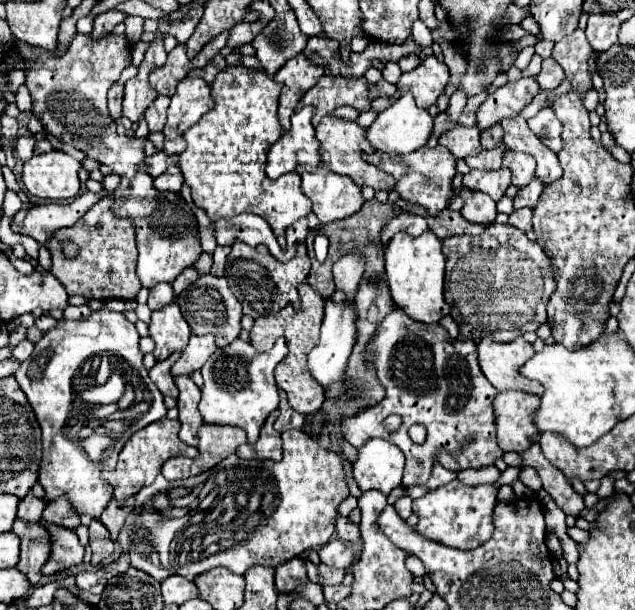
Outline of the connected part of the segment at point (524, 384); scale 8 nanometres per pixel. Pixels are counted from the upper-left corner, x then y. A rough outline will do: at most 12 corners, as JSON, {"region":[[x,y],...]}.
{"region":[[523,338],[479,340],[479,366],[499,390],[543,396],[519,368],[535,354]]}

